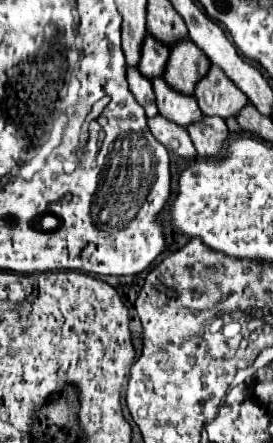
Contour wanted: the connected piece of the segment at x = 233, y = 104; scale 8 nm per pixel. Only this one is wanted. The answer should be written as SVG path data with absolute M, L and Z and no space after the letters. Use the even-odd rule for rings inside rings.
M215 64L209 66L207 74L195 84L195 98L205 116L237 116L237 112L247 104L247 96L221 72Z

